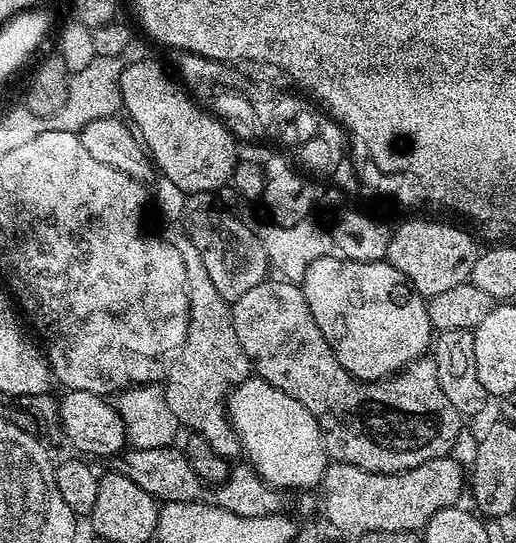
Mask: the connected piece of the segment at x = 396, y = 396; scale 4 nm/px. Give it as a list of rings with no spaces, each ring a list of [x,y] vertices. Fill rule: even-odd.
[[[285,279],[277,280],[261,281],[259,285],[251,287],[244,295],[240,295],[240,299],[232,302],[230,311],[232,327],[236,327],[236,339],[240,339],[240,347],[244,347],[244,355],[250,361],[253,372],[257,376],[263,377],[268,383],[272,383],[272,387],[284,391],[284,395],[292,395],[292,399],[304,403],[304,407],[308,407],[308,411],[312,411],[312,415],[324,435],[327,454],[334,461],[343,461],[352,467],[360,467],[364,471],[372,471],[373,473],[402,473],[406,469],[420,467],[420,463],[428,463],[434,457],[447,456],[454,448],[458,433],[464,429],[464,418],[461,413],[456,411],[456,407],[452,407],[452,403],[448,403],[448,399],[444,396],[444,391],[440,388],[440,379],[433,356],[427,355],[415,361],[414,364],[406,366],[402,372],[395,373],[393,377],[387,377],[384,381],[362,381],[359,377],[353,377],[351,373],[344,371],[344,367],[336,359],[332,347],[328,347],[328,339],[324,339],[320,327],[316,327],[316,319],[312,319],[312,311],[308,311],[308,303],[304,299],[301,288],[295,282]]]

